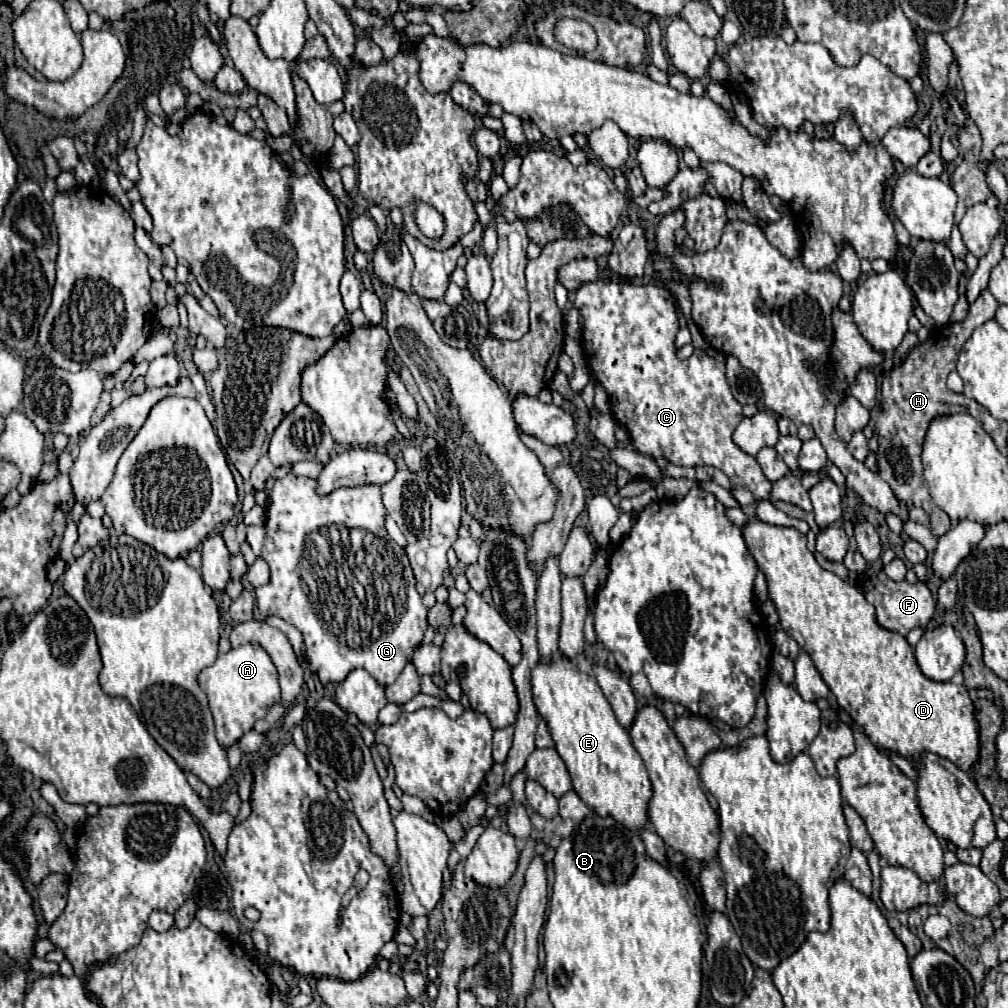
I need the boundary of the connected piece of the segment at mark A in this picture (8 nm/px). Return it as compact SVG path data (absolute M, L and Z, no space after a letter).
M243 644L217 656L215 664L199 674L199 686L207 694L215 722L215 736L223 748L239 742L257 720L267 716L271 706L281 702L277 668L259 644Z

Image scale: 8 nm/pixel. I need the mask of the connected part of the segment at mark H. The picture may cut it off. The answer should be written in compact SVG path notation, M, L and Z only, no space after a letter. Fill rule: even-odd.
M989 290L981 292L979 298L971 304L971 310L963 322L957 324L945 324L941 328L935 328L929 338L921 344L917 344L909 356L903 360L901 366L883 372L881 383L880 413L877 418L877 434L879 434L879 452L877 452L877 464L879 474L885 478L885 482L891 486L893 494L911 506L923 508L929 516L929 528L935 538L949 532L949 516L939 510L929 496L929 488L923 480L923 466L921 466L921 448L923 440L929 428L929 422L935 416L945 414L961 414L967 412L967 398L961 394L955 394L947 390L947 374L955 366L957 356L965 344L965 340L973 334L973 330L989 320L995 318L999 304L991 296ZM951 396L951 398L949 398Z

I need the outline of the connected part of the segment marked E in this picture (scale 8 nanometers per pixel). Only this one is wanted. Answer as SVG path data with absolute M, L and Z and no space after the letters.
M557 654L551 662L541 662L531 672L533 700L549 722L555 748L573 780L573 790L595 810L597 816L611 816L631 830L645 830L649 824L647 806L651 800L651 780L635 750L629 732L617 722L607 698L593 678L577 672L575 664Z

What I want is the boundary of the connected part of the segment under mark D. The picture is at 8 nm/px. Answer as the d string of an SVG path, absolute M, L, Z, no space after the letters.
M751 518L743 526L743 538L749 554L765 574L769 598L777 608L781 630L795 638L799 648L811 656L815 668L831 688L839 706L853 716L867 738L877 748L893 750L909 760L917 758L921 752L933 752L969 772L973 758L977 758L977 722L973 722L973 702L967 688L953 682L935 682L923 676L907 640L901 634L885 630L877 624L875 608L865 600L859 588L819 566L813 552L807 548L805 534L801 534L797 528L773 526Z

